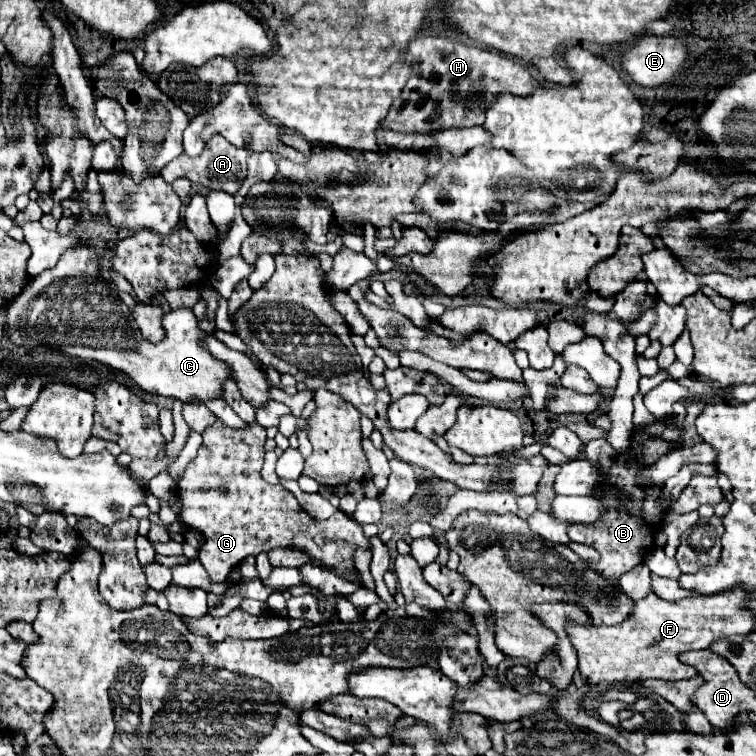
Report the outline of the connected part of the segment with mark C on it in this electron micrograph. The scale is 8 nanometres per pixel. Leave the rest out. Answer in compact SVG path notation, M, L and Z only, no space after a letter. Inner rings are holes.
M188 308L170 310L164 316L164 330L166 338L160 344L142 342L136 348L92 348L98 350L98 356L94 352L94 358L104 360L104 364L118 368L120 372L126 372L142 390L160 394L160 396L172 396L182 402L208 402L224 396L224 382L234 380L234 370L230 364L214 358L204 342L208 336L202 328L198 318Z

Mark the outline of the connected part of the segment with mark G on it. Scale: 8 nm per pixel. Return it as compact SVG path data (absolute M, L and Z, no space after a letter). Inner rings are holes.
M216 420L202 436L204 442L196 458L190 460L178 482L178 496L182 502L180 520L206 536L198 558L212 580L224 582L230 570L244 558L274 546L296 546L310 552L320 564L336 566L342 572L354 568L354 548L368 546L362 526L344 512L336 512L328 520L318 522L300 508L294 494L284 486L264 482L260 470L264 462L266 430L260 424L252 422L246 430L232 430L222 420Z

